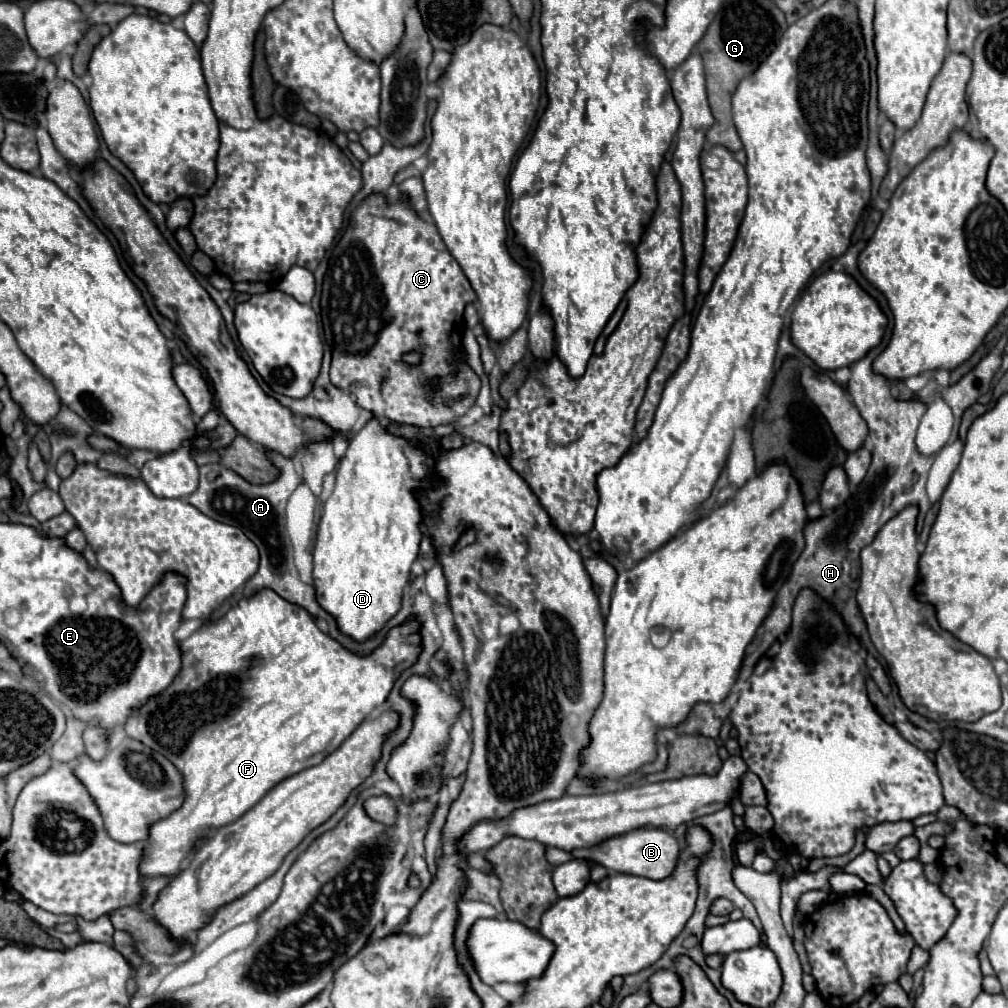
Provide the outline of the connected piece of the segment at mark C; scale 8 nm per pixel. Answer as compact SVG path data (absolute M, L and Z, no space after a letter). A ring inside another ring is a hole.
M383 193L367 197L367 201L363 201L363 205L357 205L351 213L343 237L331 251L329 267L323 279L321 321L325 339L333 347L331 383L343 391L357 395L359 405L369 409L371 413L389 417L403 425L435 427L461 419L475 405L475 397L479 393L479 377L467 365L461 365L459 377L451 377L449 355L451 349L461 343L465 331L463 311L469 303L475 301L477 295L469 279L445 247L437 227L433 223L427 223L413 209L407 195L401 195L397 201L389 201ZM411 349L423 353L423 363L417 369L411 369L401 361L401 355ZM431 377L443 379L437 393L423 387Z

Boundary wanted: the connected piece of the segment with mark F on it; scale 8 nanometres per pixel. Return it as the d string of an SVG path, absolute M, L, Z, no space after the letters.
M261 589L249 597L239 599L237 605L233 605L221 619L217 621L209 621L205 623L201 629L197 629L195 633L191 633L183 643L181 643L181 651L183 651L183 667L179 671L179 675L175 677L173 685L169 685L161 695L157 695L155 699L149 699L149 703L145 703L137 715L131 715L125 723L125 733L137 741L141 741L143 745L151 747L153 751L165 755L181 773L183 773L183 783L185 783L185 793L187 799L183 803L181 809L177 809L175 813L171 813L169 817L157 821L151 825L149 829L149 843L145 847L145 859L141 863L141 875L143 877L155 877L155 875L175 875L179 873L179 861L191 853L193 843L199 837L209 835L211 831L229 825L231 821L239 819L247 809L251 809L269 789L273 789L279 781L307 769L313 765L319 765L319 761L323 761L327 755L331 755L365 719L365 715L373 713L377 707L381 707L385 703L385 699L389 697L393 683L397 681L397 677L401 675L403 669L409 669L411 665L415 665L415 661L419 659L419 641L415 641L415 625L397 625L393 629L389 629L387 637L383 639L383 643L373 649L369 655L361 657L349 649L345 649L339 641L335 641L333 637L329 637L327 633L323 633L315 619L311 617L311 613L307 613L307 609L303 609L301 605L291 605L291 601L283 601L283 597L279 597L273 589Z

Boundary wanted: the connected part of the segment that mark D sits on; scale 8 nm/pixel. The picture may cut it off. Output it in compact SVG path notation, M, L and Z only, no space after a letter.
M377 417L369 419L363 429L355 433L345 457L339 459L335 487L331 497L323 503L323 515L317 527L313 585L319 605L337 619L337 625L345 635L351 635L357 641L379 631L401 607L401 595L411 579L411 565L417 559L419 543L423 539L421 493L443 483L435 473L435 463L437 459L427 445L389 433Z

